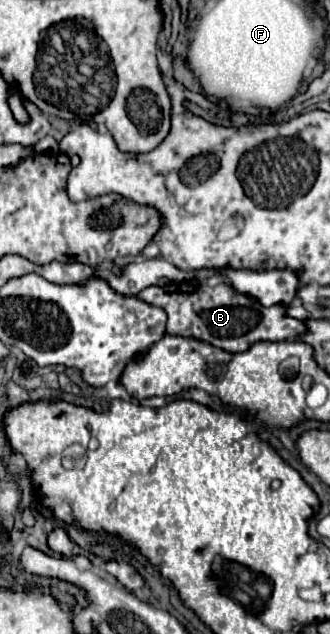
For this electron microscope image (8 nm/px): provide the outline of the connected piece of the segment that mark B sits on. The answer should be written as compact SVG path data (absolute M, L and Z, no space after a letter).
M199 285L191 293L179 293L179 291L169 293L165 287L149 287L141 291L141 299L165 309L169 317L167 333L193 337L231 353L247 351L257 341L293 339L295 335L305 331L301 321L285 315L283 305L261 307L259 303L253 303L253 299L245 299L245 295L237 295L235 291L229 291L229 287L225 285L217 285L217 287Z

